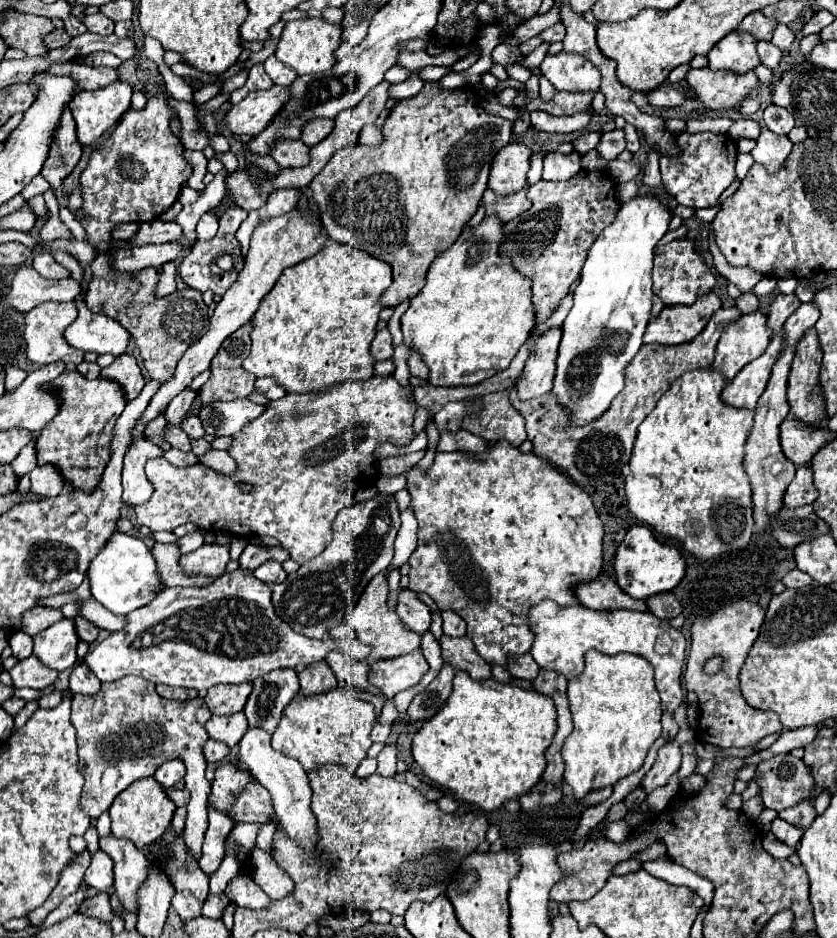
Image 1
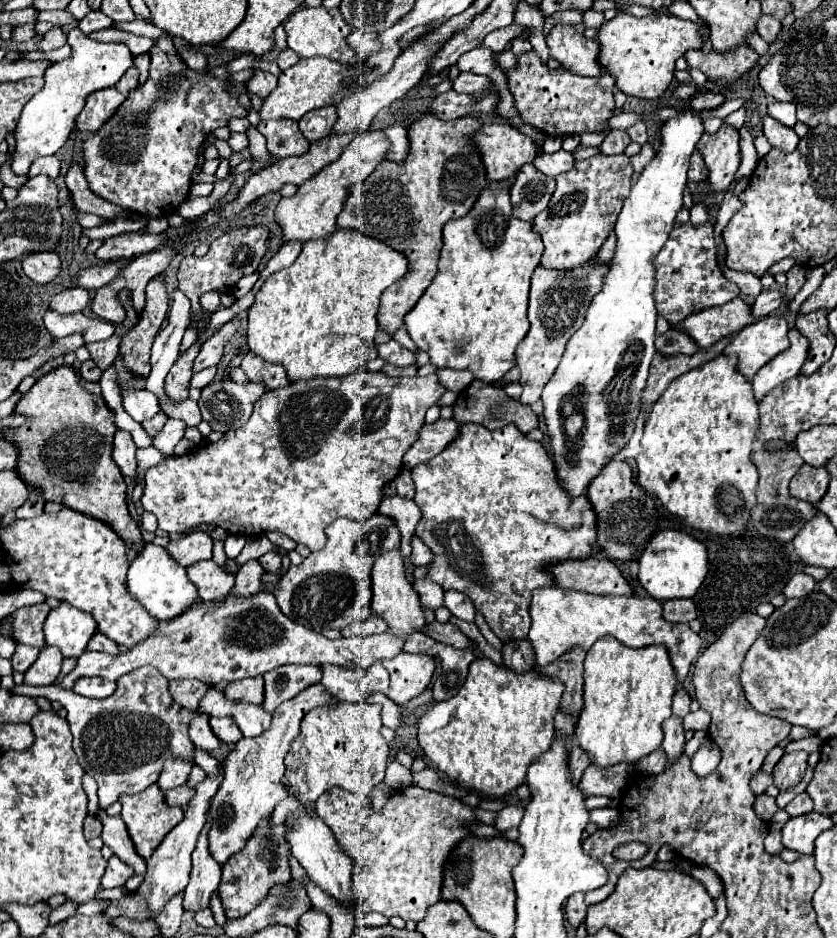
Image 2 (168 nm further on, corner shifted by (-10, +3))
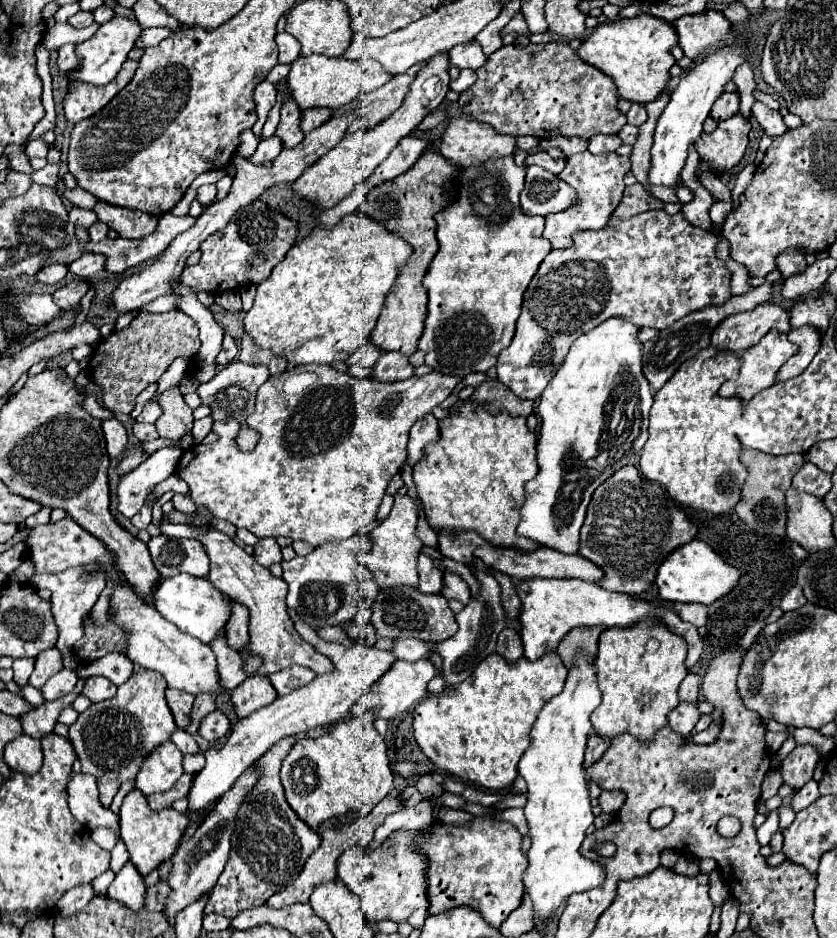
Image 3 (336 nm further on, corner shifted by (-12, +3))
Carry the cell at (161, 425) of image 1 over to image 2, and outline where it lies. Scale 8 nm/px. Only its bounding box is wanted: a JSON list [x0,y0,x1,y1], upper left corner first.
[142,411,168,437]

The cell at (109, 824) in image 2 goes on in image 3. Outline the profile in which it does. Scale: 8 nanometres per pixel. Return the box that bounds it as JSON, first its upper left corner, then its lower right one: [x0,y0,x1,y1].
[68,773,120,835]

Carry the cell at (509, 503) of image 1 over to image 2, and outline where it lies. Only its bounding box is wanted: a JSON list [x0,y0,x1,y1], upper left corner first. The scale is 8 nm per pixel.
[412,423,596,641]

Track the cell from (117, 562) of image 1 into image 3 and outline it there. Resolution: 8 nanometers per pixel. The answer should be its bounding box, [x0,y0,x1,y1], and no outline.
[152,575,232,643]

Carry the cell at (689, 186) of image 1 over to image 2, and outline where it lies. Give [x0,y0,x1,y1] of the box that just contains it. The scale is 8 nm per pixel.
[698,125,740,191]

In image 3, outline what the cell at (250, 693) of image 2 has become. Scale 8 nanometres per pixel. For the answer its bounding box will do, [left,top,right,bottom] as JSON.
[232,675,278,717]

